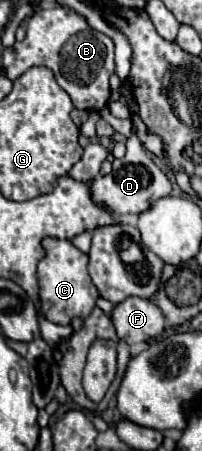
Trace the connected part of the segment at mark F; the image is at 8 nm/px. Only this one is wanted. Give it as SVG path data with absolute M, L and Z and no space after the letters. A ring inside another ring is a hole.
M126 297L126 301L114 305L112 323L116 333L126 343L140 343L156 337L164 331L164 313L152 299Z

